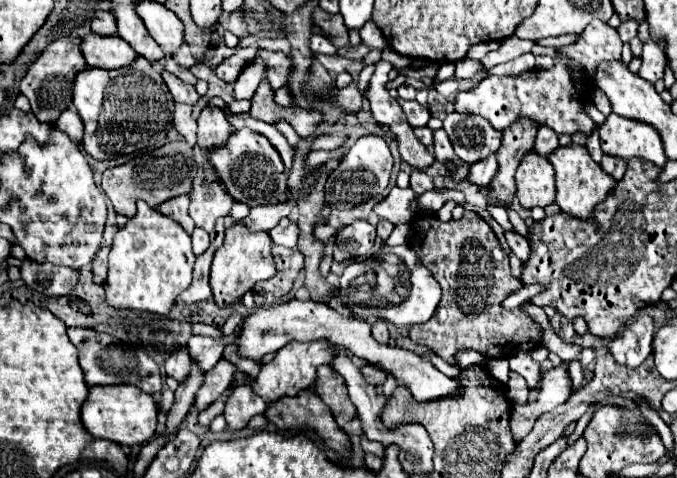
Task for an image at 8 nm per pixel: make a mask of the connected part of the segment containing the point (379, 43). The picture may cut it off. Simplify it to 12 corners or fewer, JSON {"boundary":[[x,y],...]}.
{"boundary":[[373,20],[361,28],[361,38],[369,48],[385,50],[387,38]]}

